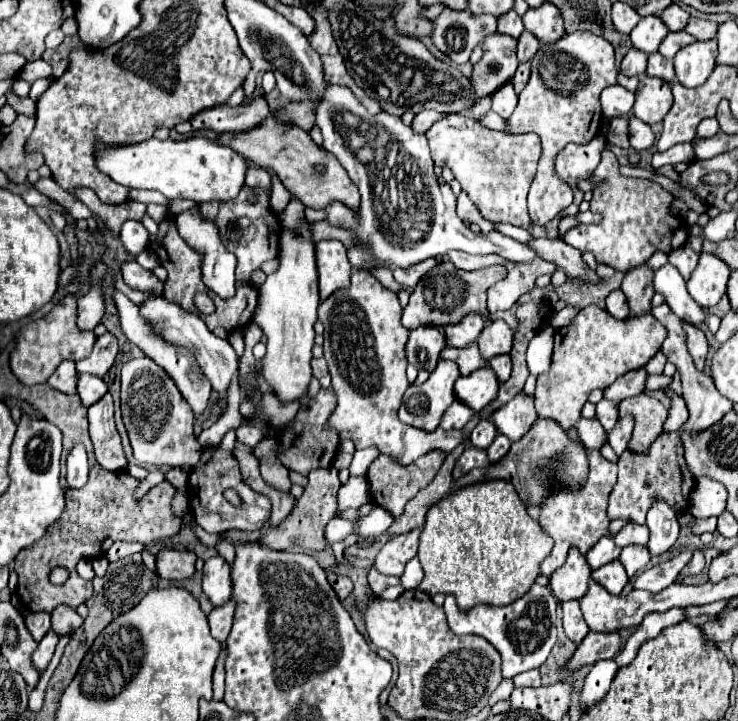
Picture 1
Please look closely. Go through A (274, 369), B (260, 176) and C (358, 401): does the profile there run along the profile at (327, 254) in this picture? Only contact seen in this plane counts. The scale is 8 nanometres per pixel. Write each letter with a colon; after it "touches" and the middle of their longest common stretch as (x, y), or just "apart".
A: touches (317, 272)
B: apart
C: touches (340, 288)

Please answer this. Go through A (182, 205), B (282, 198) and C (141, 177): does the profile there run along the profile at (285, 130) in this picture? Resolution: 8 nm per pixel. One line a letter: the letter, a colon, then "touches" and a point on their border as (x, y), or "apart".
A: apart
B: touches (282, 183)
C: touches (234, 151)

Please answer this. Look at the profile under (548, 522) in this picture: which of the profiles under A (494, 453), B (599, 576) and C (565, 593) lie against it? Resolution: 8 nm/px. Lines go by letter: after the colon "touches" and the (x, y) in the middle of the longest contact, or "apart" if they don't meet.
A: apart
B: apart
C: touches (566, 558)

